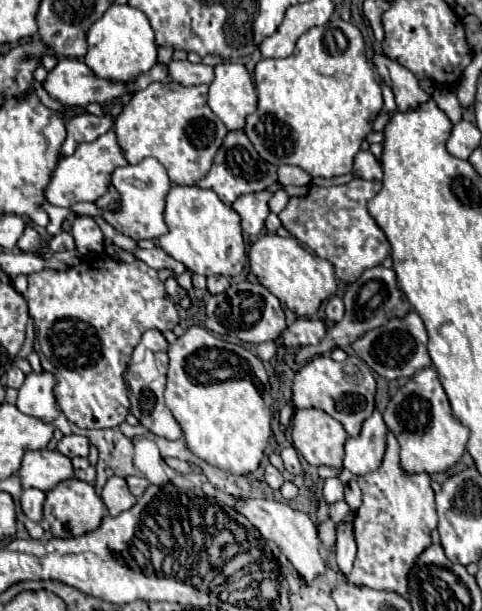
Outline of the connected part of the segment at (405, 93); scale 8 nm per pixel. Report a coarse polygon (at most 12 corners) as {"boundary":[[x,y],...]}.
{"boundary":[[375,54],[377,74],[391,86],[399,112],[431,96],[399,62]]}

